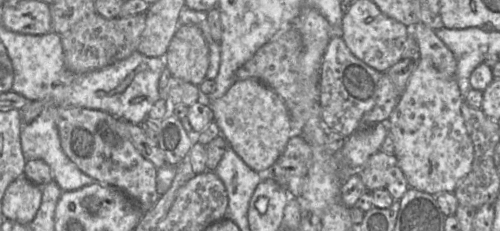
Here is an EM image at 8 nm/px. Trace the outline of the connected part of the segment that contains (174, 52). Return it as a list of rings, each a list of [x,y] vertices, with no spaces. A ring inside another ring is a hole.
[[[179,25],[164,56],[173,77],[199,86],[209,67],[209,46],[196,25]]]

